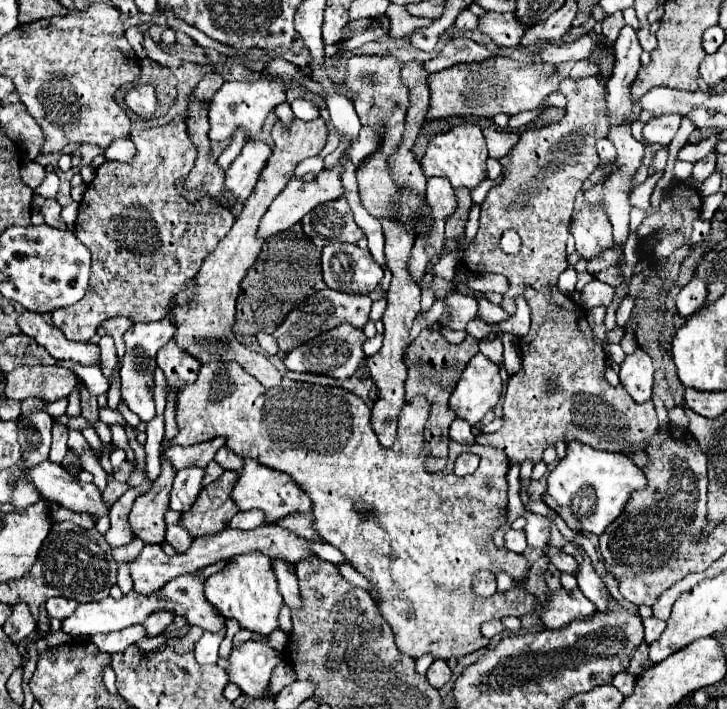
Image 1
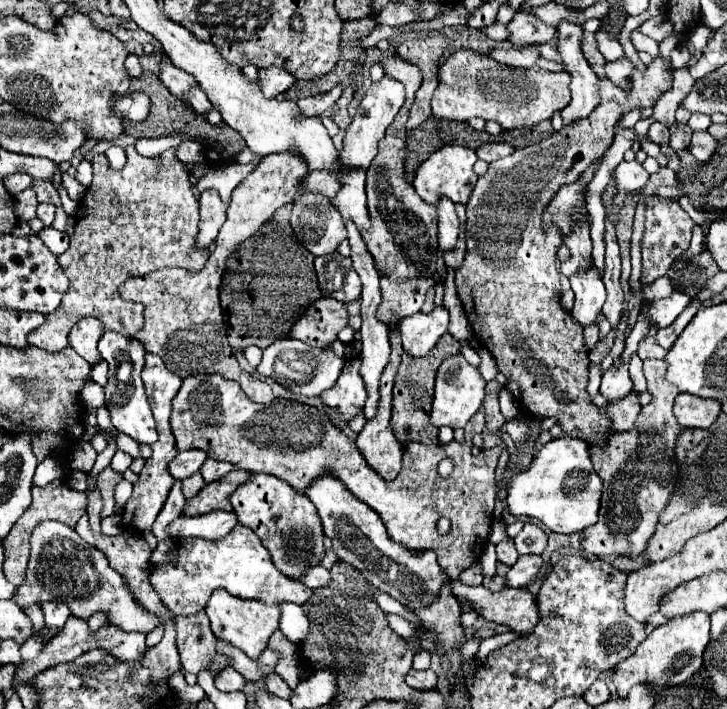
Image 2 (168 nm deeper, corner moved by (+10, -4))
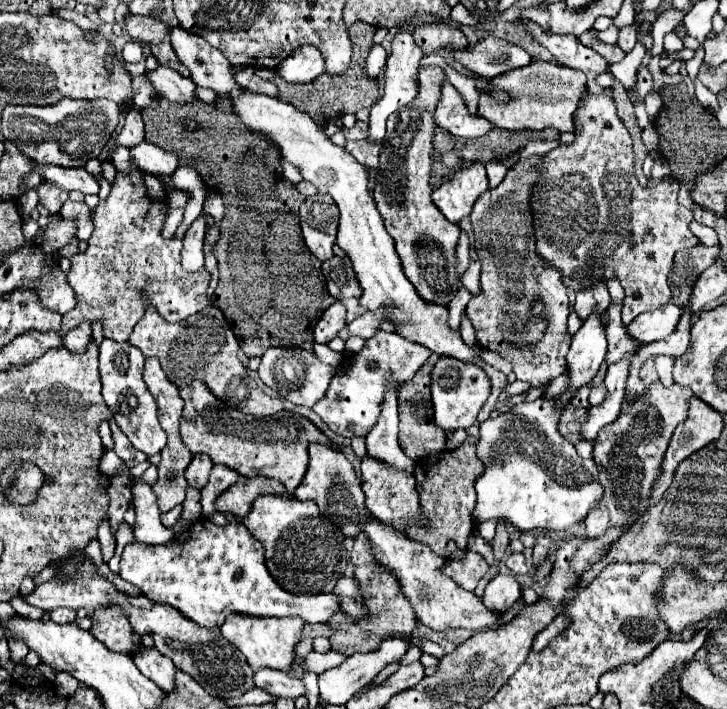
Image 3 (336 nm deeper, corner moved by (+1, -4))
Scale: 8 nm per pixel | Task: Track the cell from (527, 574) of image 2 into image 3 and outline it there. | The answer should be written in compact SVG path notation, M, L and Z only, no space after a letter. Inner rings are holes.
M497 574L485 588L483 602L489 610L505 612L511 608L511 604L519 598L519 582L511 574Z

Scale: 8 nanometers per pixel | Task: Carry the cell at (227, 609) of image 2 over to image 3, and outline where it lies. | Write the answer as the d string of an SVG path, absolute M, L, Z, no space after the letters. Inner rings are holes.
M229 616L223 626L221 634L225 640L235 644L247 658L253 672L259 668L275 668L275 670L289 670L295 654L293 648L301 640L303 620L299 616L287 616L287 618L253 618L253 616Z

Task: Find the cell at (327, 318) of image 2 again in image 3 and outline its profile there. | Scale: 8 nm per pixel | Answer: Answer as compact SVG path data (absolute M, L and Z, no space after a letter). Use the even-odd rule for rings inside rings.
M333 302L325 310L325 314L319 318L319 322L315 326L315 332L313 332L315 334L315 342L319 342L319 344L331 342L339 334L339 330L347 324L345 316L347 316L347 310L345 310L343 302Z

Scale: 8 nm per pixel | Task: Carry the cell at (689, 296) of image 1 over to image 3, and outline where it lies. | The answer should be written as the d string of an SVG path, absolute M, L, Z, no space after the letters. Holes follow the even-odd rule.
M669 302L663 308L643 312L639 318L635 318L629 326L627 332L639 342L639 344L649 344L655 340L667 338L671 332L675 332L679 318L683 314L683 308Z

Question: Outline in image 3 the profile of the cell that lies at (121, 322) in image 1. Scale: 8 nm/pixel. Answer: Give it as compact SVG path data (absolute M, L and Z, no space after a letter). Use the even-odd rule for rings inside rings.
M89 322L79 324L77 328L69 330L69 332L63 336L65 348L69 348L69 350L73 350L73 352L85 352L89 342L91 342L91 324L89 324Z

